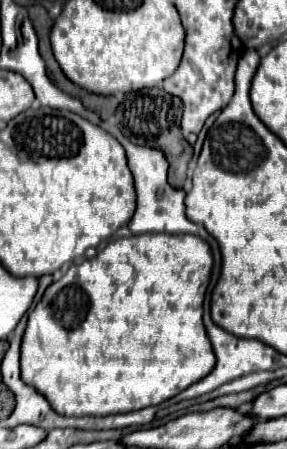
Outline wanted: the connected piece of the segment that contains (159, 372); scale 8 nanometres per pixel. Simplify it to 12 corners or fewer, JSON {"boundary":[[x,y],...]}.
{"boundary":[[131,234],[29,314],[61,416],[157,406],[213,370],[209,244]]}

